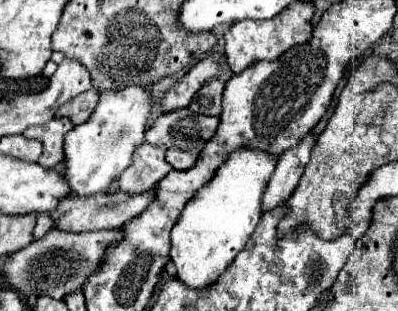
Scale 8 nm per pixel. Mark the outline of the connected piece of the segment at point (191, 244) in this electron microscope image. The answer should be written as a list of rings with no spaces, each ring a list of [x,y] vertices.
[[[254,147],[236,149],[218,167],[214,177],[186,203],[170,231],[170,257],[176,263],[178,277],[186,285],[194,289],[208,287],[244,249],[262,217],[262,197],[276,165],[278,159],[270,151]]]

